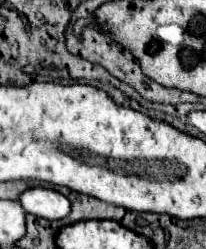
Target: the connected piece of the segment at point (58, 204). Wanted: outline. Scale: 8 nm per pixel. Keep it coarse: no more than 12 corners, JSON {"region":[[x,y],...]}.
{"region":[[26,189],[26,213],[52,221],[70,213],[70,201],[56,189]]}

